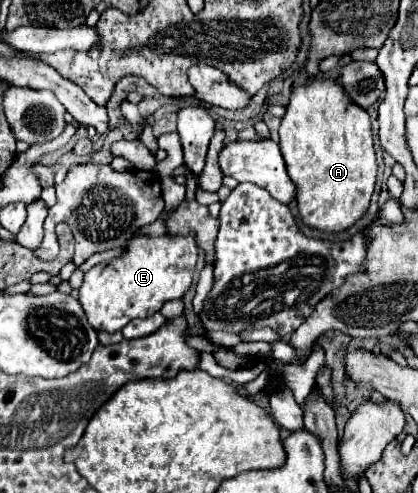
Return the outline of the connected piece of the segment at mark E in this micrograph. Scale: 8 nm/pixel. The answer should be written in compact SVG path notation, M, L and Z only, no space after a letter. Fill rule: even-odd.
M165 233L161 237L137 235L127 243L127 249L119 257L91 267L79 289L79 301L93 329L107 333L121 331L131 319L153 315L165 301L181 299L191 285L197 253L195 233Z

